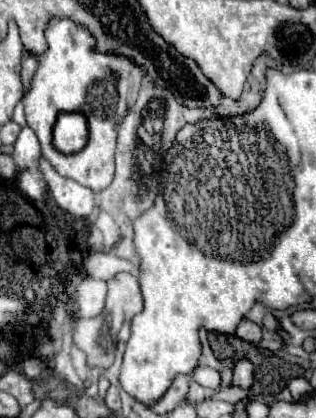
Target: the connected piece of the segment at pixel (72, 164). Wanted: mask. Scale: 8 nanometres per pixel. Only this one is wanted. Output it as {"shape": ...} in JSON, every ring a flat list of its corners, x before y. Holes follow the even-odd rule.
{"shape":[[51,18,45,28,47,50,37,58,37,70,29,90,23,94,23,106,27,124,39,138,41,154,53,164,53,168,67,178,99,192,107,188,115,174,115,138,117,126,135,104,139,88,147,72,135,60,123,54,103,54,95,46,95,36,71,18],[61,112,81,112,89,124,89,144,75,154,55,152,51,132]]}

